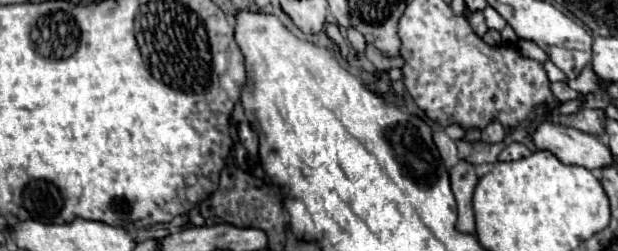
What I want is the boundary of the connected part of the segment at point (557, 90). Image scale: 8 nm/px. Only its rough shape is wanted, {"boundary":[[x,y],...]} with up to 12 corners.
{"boundary":[[553,82],[551,92],[559,102],[575,100],[579,94],[567,82]]}

